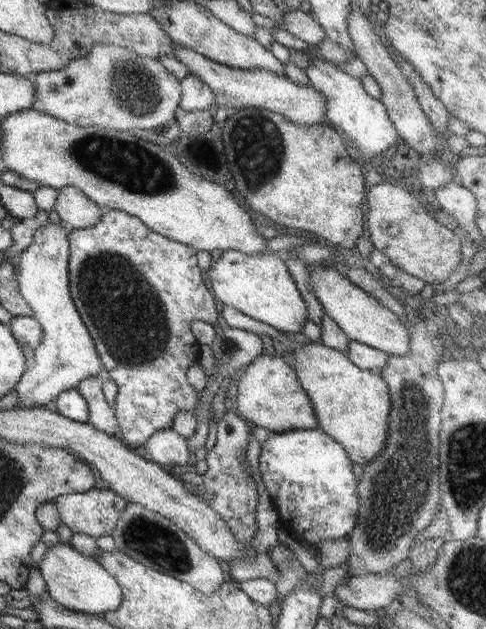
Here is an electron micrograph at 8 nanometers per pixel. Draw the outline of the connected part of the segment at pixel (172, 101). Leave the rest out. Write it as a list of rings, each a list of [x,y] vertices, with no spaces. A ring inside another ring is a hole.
[[[97,44],[84,57],[71,60],[62,70],[39,72],[32,75],[35,100],[42,112],[78,126],[98,126],[129,132],[135,128],[149,130],[157,126],[170,126],[175,121],[183,96],[182,84],[165,66],[153,58],[139,56],[129,48],[113,44]]]

